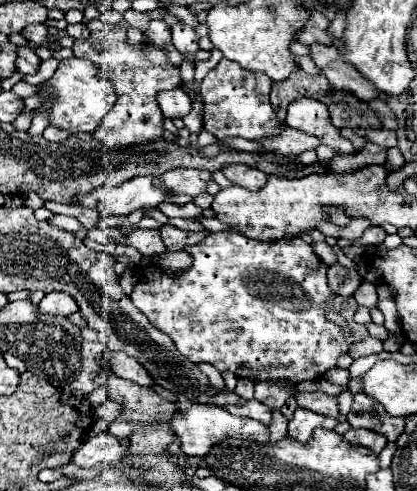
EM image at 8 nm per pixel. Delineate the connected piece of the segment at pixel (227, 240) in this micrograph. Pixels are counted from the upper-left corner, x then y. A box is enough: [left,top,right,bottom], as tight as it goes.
[131,230,367,384]

